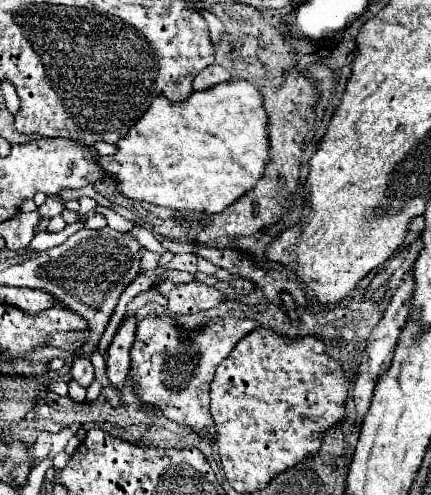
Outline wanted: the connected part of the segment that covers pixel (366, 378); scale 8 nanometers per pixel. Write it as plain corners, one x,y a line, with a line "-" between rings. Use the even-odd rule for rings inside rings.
407,272
403,276
403,282
399,286
399,290
393,294
381,322
373,328
369,340
367,340
367,346
363,350
363,358
361,358
361,366
359,366
359,372
357,372
357,380
355,380
355,388
353,388
353,400
355,400
355,410
357,410
357,426
361,426
361,420
367,416
369,412
369,406
371,406
371,398
373,398
373,388
379,380
379,376
383,372
387,372
387,368
391,366
391,360
393,360
393,352
395,352
395,346
397,346
397,340
399,340
399,334
401,334
401,326
405,326
407,322
407,316
409,316
409,302
411,302
411,292
413,292
413,278
411,278
411,272

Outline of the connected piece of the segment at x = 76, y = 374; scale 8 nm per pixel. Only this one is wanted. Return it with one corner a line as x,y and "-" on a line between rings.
75,356
73,364
71,364
71,378
77,380
81,386
89,386
93,382
93,378
95,378
91,360
83,358
83,356

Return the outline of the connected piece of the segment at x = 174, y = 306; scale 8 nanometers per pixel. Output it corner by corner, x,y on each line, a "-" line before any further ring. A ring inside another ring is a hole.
163,280
151,290
163,294
167,298
167,308
177,316
209,310
223,300
221,292
199,280
193,280
189,284
173,284
171,280

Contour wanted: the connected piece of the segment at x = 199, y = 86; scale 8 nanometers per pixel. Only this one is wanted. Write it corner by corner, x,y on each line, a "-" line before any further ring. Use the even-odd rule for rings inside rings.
211,64
209,68
205,68
203,72
199,72
199,76
193,78
193,90
207,90
215,84
221,84
221,82
227,82
231,78
229,70
217,66
217,64

